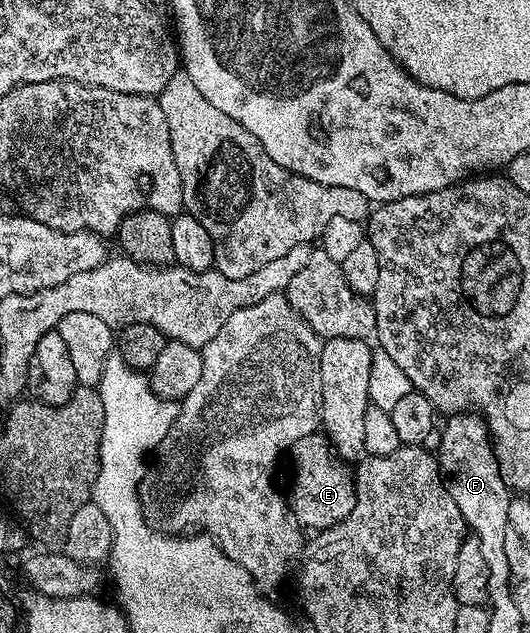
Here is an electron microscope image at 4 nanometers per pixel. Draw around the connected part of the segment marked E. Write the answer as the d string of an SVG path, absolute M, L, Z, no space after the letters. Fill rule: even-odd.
M315 432L308 436L300 436L300 440L296 440L296 444L292 444L292 448L288 451L288 462L290 458L290 466L294 469L294 475L290 478L290 494L288 490L290 511L299 526L310 532L327 530L340 524L352 512L352 508L356 508L355 471L342 461L341 454L335 450L334 443L326 437L325 433Z

